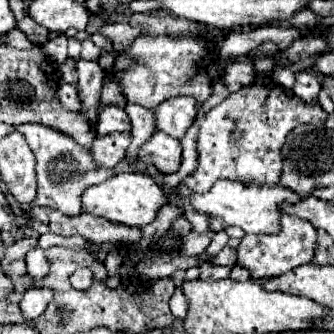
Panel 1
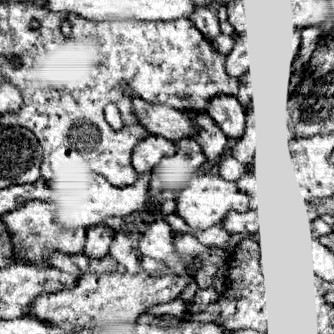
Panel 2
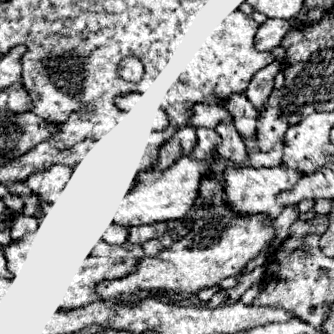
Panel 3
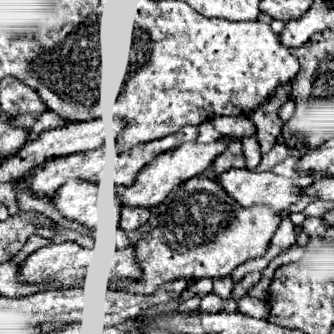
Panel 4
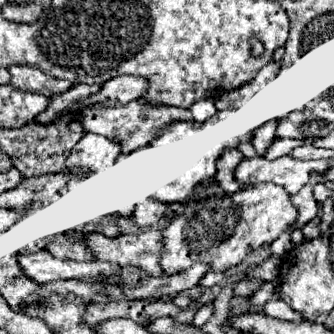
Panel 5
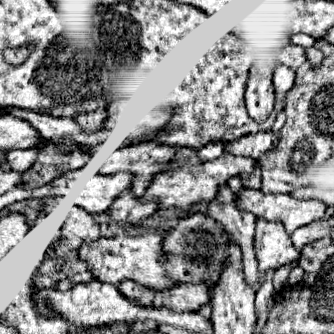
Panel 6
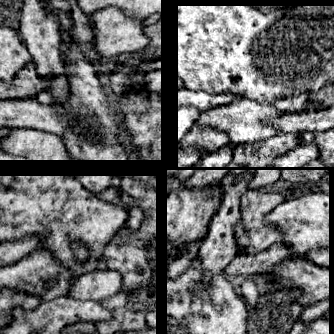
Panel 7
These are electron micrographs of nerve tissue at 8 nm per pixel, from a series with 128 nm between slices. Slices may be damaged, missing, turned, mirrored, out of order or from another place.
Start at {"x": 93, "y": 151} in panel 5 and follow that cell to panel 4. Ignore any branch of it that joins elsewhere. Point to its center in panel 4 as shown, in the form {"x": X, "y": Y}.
{"x": 79, "y": 202}

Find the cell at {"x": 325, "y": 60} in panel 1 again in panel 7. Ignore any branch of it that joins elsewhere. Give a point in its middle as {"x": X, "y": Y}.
{"x": 39, "y": 274}

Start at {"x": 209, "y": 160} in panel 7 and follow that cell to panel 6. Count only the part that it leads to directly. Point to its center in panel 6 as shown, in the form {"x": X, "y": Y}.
{"x": 22, "y": 160}

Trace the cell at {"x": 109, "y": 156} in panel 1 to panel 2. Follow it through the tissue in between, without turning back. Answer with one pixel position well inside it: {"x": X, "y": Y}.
{"x": 227, "y": 167}

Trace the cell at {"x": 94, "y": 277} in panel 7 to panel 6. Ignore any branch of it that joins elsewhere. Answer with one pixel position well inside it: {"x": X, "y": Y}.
{"x": 253, "y": 147}

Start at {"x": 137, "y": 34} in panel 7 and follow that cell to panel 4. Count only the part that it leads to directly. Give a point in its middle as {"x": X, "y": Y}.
{"x": 206, "y": 234}

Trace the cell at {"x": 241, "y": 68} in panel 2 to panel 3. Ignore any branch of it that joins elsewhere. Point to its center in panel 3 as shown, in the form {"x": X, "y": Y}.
{"x": 270, "y": 35}

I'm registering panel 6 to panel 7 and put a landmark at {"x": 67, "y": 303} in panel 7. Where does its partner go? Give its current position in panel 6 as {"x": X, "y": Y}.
{"x": 244, "y": 152}

